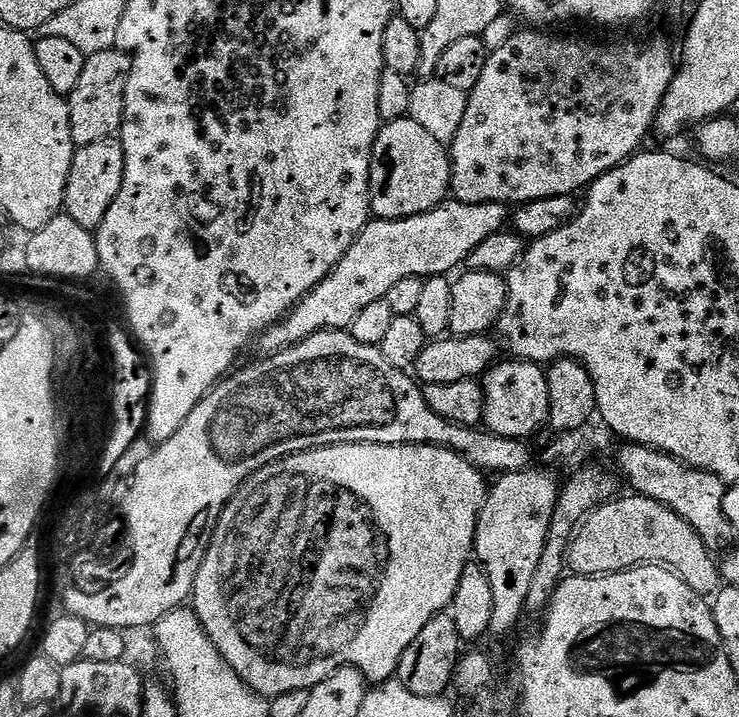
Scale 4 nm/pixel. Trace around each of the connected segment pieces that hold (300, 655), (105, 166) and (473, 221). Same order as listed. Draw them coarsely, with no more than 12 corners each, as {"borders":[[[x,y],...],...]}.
{"borders":[[[433,444],[259,468],[190,600],[262,698],[395,677],[474,556]],[[119,139],[77,148],[63,211],[99,228],[122,188]],[[503,204],[369,219],[331,274],[259,337],[271,354],[347,329],[402,278],[455,273]]]}

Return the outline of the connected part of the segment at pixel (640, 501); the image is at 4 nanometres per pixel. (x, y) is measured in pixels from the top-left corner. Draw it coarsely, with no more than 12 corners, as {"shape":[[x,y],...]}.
{"shape":[[639,494],[600,505],[568,547],[577,576],[670,566],[705,598],[722,587],[694,528]]}

